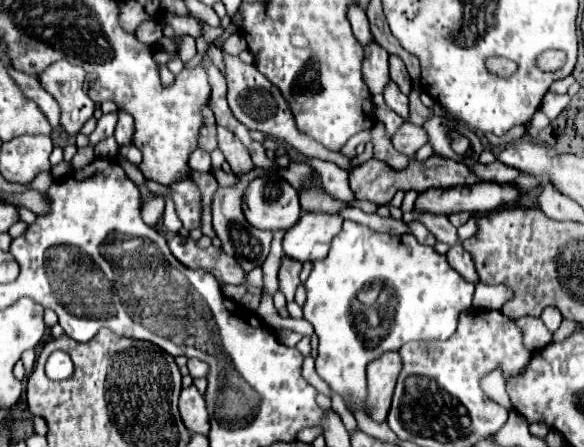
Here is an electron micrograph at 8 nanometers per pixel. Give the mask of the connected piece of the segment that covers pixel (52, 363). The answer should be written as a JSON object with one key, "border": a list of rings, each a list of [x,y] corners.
{"border":[[[54,351],[46,361],[46,375],[54,381],[70,379],[72,371],[74,371],[74,363],[72,363],[70,355],[64,351]]]}

